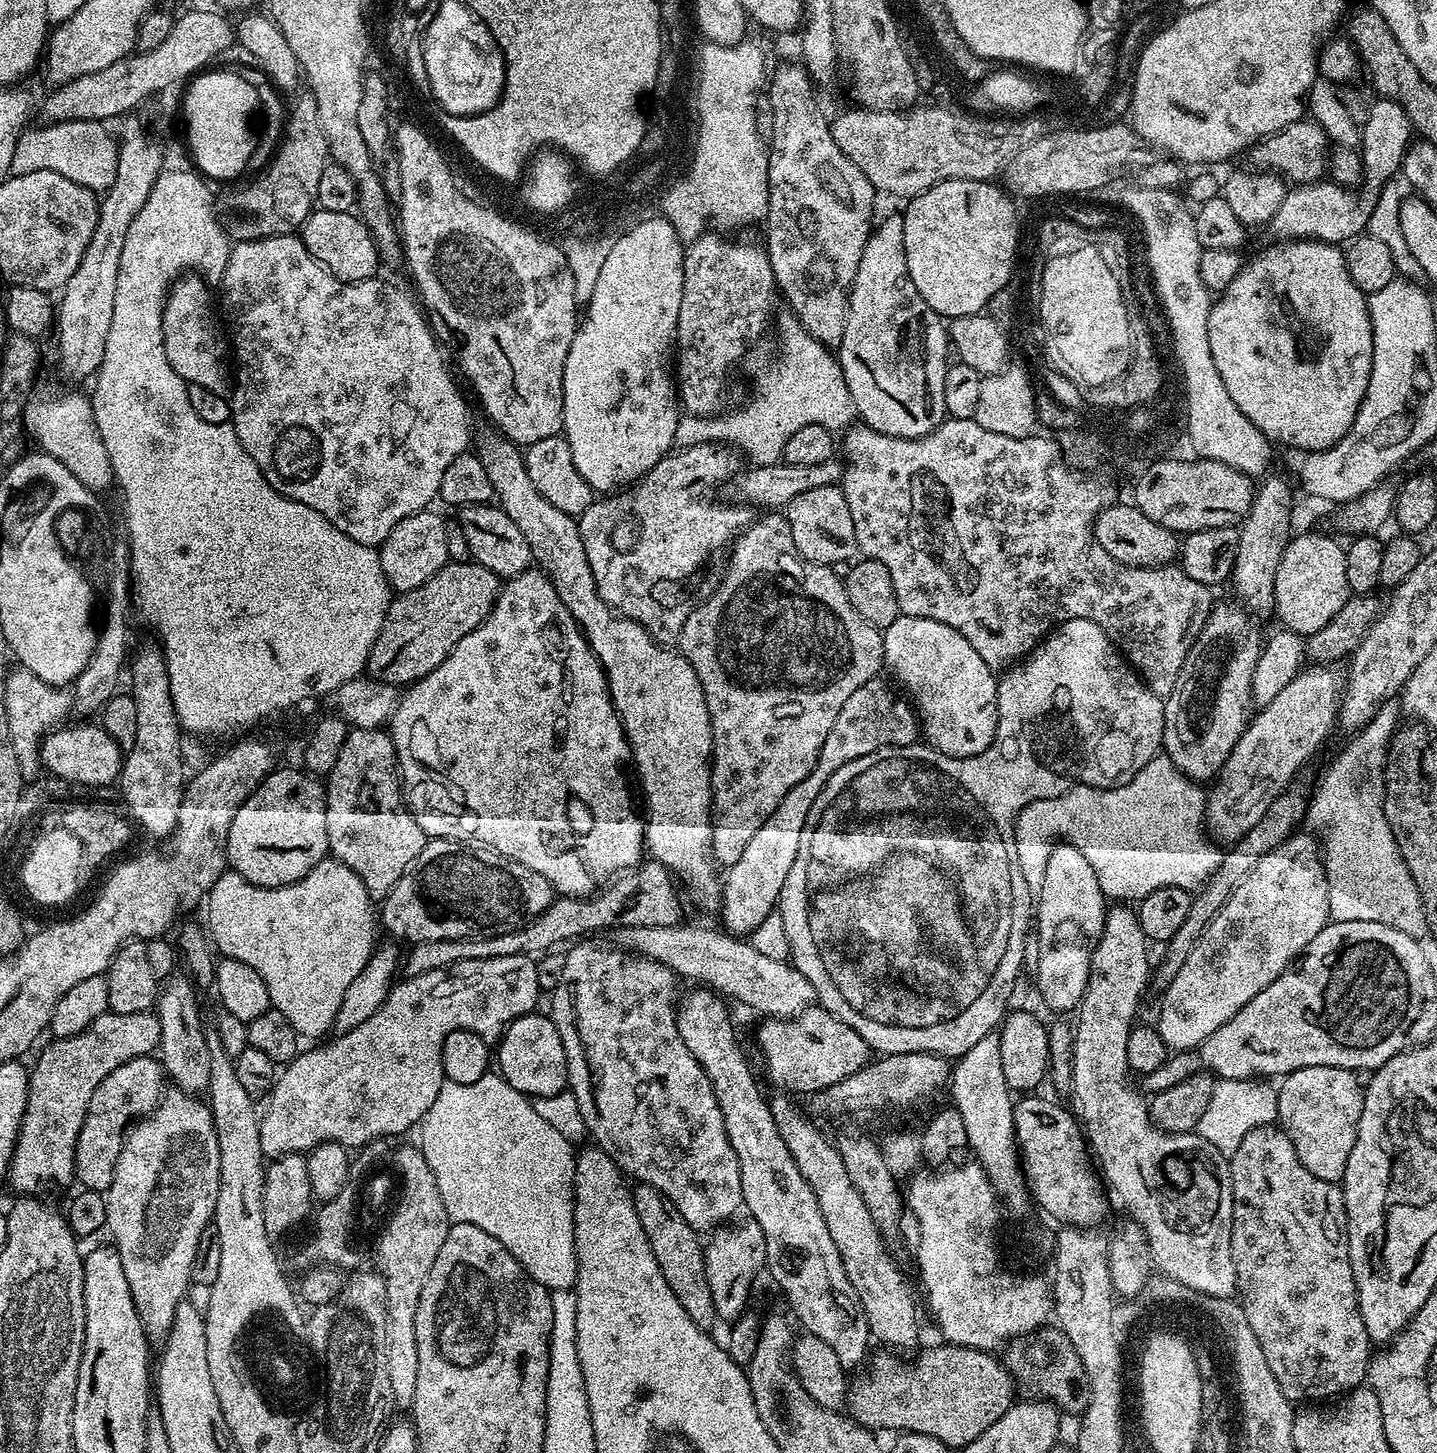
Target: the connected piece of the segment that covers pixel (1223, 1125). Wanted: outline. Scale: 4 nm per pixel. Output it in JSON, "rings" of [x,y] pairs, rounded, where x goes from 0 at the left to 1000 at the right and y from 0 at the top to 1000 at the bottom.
{"rings":[[[850,743],[845,745],[845,751],[839,765],[834,770],[833,781],[840,785],[848,787],[850,793],[857,794],[862,790],[864,783],[876,774],[887,773],[889,767],[889,749],[878,743]]]}

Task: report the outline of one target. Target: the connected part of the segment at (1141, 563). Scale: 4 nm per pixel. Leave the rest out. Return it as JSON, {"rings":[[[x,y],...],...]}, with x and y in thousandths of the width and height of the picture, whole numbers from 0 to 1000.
{"rings":[[[775,345],[767,350],[763,354],[761,368],[764,376],[785,391],[809,391],[815,389],[821,382],[822,370],[811,362],[806,362],[806,359],[800,359],[787,345]]]}

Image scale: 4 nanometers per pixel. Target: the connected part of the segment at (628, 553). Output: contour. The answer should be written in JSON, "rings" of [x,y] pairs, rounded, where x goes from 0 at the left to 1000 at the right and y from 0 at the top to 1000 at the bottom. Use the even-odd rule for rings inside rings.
{"rings":[[[484,306],[484,307],[475,310],[468,310],[459,316],[451,324],[451,327],[447,330],[435,335],[428,340],[413,343],[412,348],[402,356],[404,367],[405,368],[405,376],[408,376],[408,387],[411,387],[411,395],[413,395],[413,401],[419,414],[422,414],[425,417],[427,421],[434,424],[436,427],[444,428],[459,443],[468,445],[473,441],[475,431],[477,431],[477,425],[480,425],[480,423],[484,420],[485,416],[498,408],[498,404],[504,398],[508,378],[512,370],[516,368],[523,361],[525,352],[523,349],[514,345],[500,347],[500,345],[495,344],[498,335],[503,330],[509,331],[516,324],[516,321],[515,321],[515,319],[516,319],[516,315],[510,309],[503,306]]]}

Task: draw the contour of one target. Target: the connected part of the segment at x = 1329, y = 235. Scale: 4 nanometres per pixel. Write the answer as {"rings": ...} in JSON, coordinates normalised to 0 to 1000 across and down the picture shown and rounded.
{"rings":[[[958,67],[954,70],[952,72],[952,81],[951,84],[948,86],[945,91],[945,104],[946,106],[946,111],[949,113],[949,120],[945,127],[945,129],[942,131],[941,129],[935,129],[933,127],[927,126],[926,123],[919,123],[917,124],[914,124],[912,127],[905,127],[904,128],[897,129],[895,136],[892,136],[892,142],[889,145],[889,147],[887,147],[885,153],[884,155],[884,159],[888,162],[888,164],[907,164],[909,165],[919,165],[921,168],[928,168],[930,169],[935,169],[936,167],[942,165],[943,162],[947,162],[952,156],[952,151],[953,147],[956,145],[956,142],[960,138],[960,134],[962,132],[965,127],[969,126],[972,123],[973,119],[977,115],[977,107],[979,106],[981,100],[984,96],[984,90],[981,81],[978,80],[978,76],[976,73],[971,72],[971,69],[966,69],[962,67]]]}

